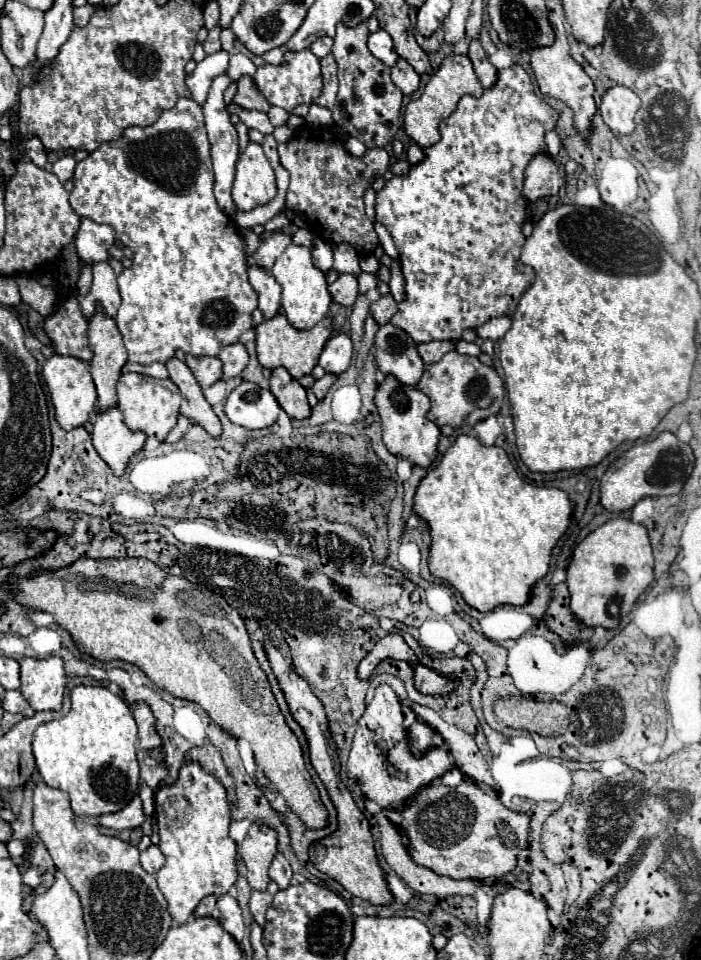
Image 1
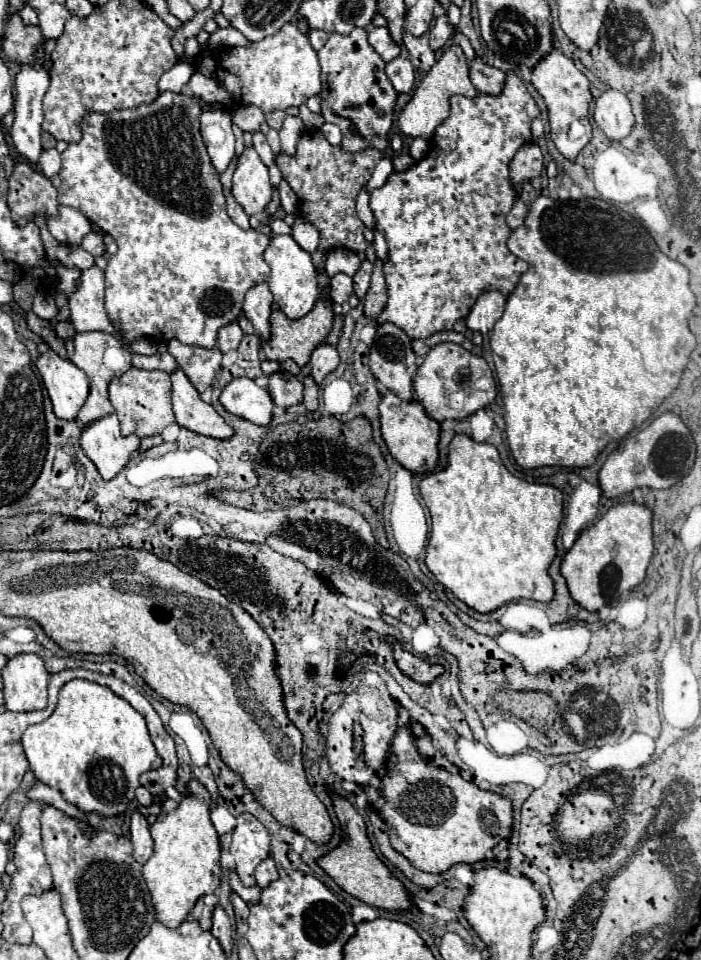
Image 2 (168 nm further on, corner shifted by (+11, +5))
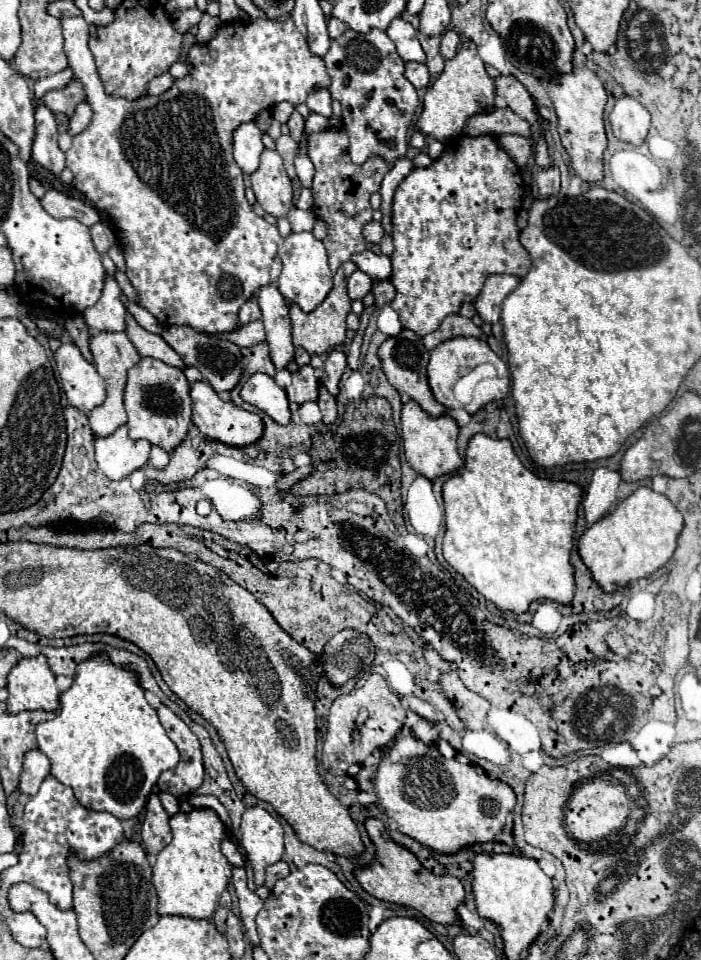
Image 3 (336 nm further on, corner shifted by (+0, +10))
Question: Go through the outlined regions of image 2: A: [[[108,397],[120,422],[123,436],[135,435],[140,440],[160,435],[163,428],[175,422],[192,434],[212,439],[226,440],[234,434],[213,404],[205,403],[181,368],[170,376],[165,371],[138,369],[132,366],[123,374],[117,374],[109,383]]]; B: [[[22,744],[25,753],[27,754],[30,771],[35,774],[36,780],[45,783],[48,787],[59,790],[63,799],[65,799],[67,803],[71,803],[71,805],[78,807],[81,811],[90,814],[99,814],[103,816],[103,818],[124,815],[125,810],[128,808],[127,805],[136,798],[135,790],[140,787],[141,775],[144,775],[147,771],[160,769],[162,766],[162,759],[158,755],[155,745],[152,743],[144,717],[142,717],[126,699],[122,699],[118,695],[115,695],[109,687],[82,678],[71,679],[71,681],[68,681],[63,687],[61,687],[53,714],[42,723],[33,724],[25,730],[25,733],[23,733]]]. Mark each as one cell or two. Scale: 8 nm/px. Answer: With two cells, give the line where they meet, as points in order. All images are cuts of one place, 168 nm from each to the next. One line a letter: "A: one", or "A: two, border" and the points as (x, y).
A: two, border (170, 376), (171, 408), (176, 421)
B: one

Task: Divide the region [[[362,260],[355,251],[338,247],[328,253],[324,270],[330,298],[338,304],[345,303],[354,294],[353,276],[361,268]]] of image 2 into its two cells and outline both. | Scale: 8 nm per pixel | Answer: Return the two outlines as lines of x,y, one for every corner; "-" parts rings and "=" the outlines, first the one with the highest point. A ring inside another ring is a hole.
338,247
328,253
324,270
327,273
327,279
334,277
337,273
345,273
353,278
361,265
362,260
358,253
=
337,273
326,284
329,287
329,296
335,303
345,303
354,294
353,279
345,273

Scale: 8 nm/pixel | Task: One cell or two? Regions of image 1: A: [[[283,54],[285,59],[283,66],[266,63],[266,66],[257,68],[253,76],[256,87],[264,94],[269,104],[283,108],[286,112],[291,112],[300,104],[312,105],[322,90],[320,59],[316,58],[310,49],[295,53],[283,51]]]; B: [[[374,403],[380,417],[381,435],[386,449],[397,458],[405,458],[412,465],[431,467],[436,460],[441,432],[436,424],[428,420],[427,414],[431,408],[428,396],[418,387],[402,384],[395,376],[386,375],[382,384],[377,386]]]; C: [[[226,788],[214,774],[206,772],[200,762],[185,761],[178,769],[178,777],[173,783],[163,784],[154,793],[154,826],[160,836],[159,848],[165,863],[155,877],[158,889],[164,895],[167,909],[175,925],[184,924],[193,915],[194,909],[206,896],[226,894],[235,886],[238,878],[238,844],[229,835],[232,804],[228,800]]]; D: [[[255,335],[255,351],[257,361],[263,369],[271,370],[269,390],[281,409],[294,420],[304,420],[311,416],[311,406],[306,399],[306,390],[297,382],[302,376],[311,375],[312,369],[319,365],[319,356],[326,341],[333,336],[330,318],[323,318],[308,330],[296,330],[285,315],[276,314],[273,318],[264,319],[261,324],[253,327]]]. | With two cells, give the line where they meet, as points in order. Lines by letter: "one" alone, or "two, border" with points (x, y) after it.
A: one
B: one
C: one
D: two, border (271, 371), (278, 366), (282, 366), (296, 381)

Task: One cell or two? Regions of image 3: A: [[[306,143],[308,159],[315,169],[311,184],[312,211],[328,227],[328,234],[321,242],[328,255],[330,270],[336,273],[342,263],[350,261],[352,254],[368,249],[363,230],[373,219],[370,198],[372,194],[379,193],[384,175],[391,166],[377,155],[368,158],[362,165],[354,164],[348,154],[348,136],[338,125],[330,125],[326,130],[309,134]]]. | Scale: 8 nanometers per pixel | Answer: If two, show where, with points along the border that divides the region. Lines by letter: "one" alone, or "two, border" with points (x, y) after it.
A: one

